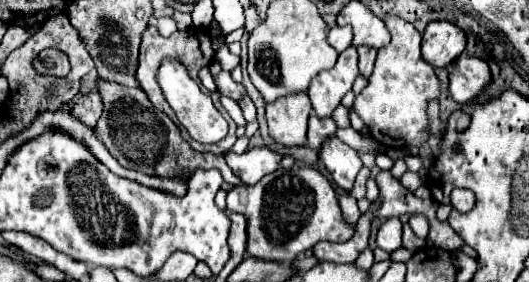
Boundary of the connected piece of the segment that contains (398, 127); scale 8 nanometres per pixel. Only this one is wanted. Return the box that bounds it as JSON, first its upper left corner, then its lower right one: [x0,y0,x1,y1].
[354,16,440,146]

